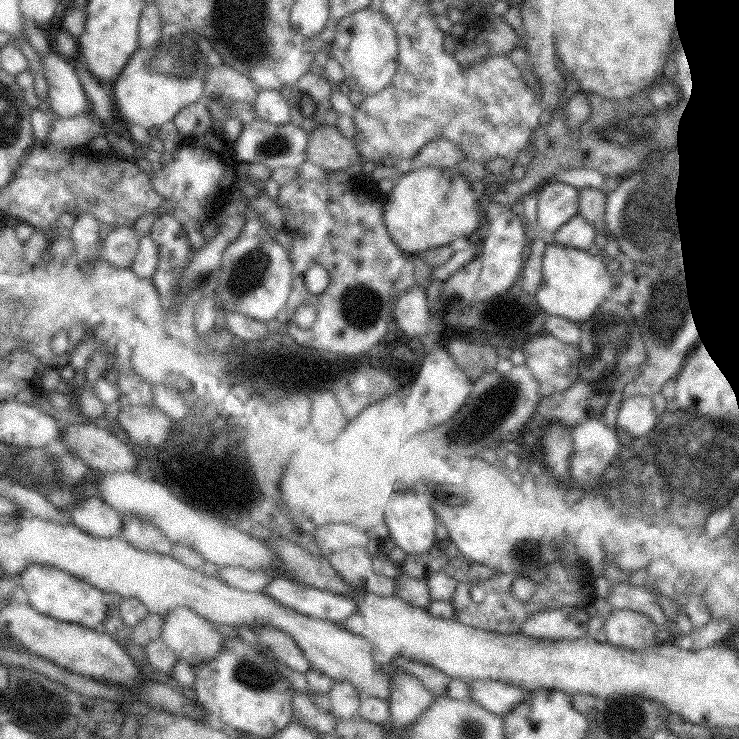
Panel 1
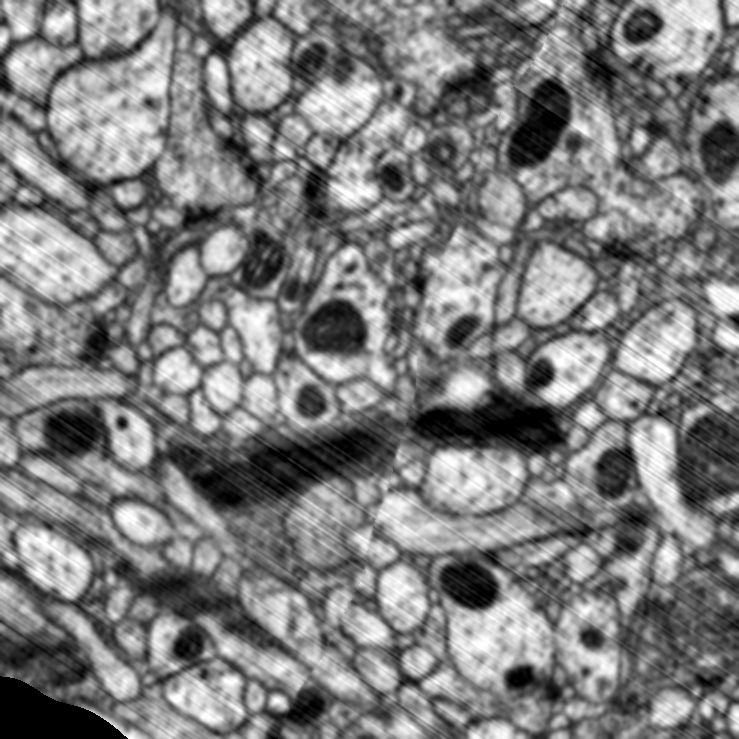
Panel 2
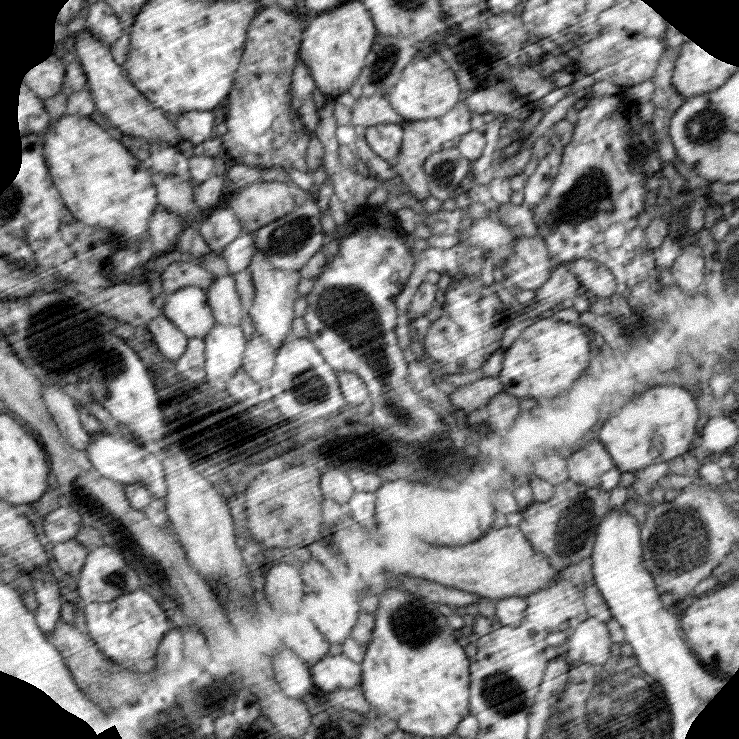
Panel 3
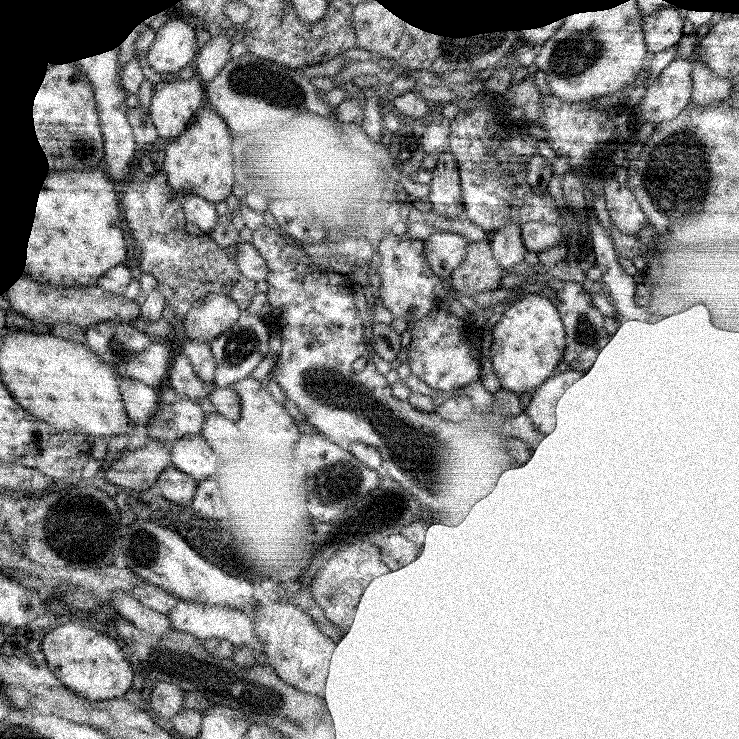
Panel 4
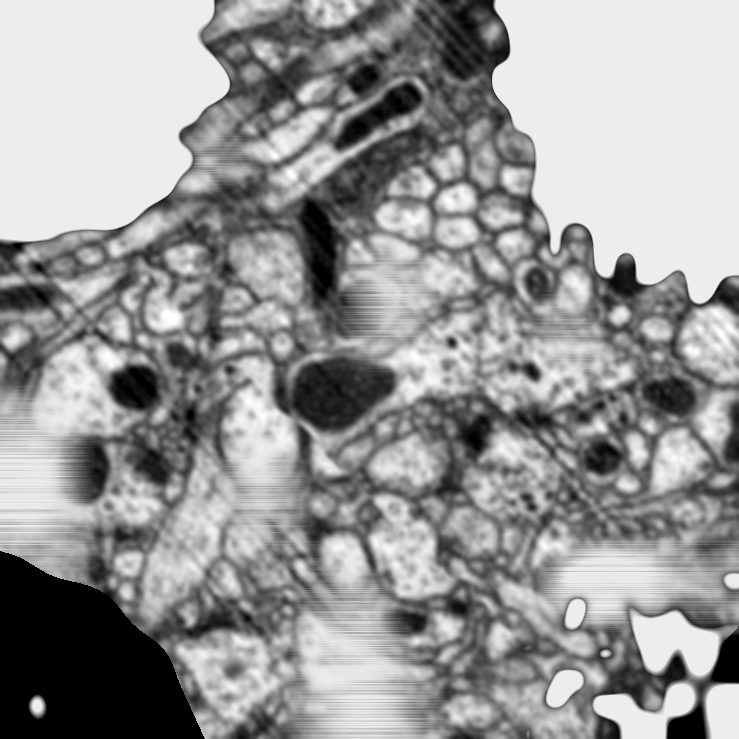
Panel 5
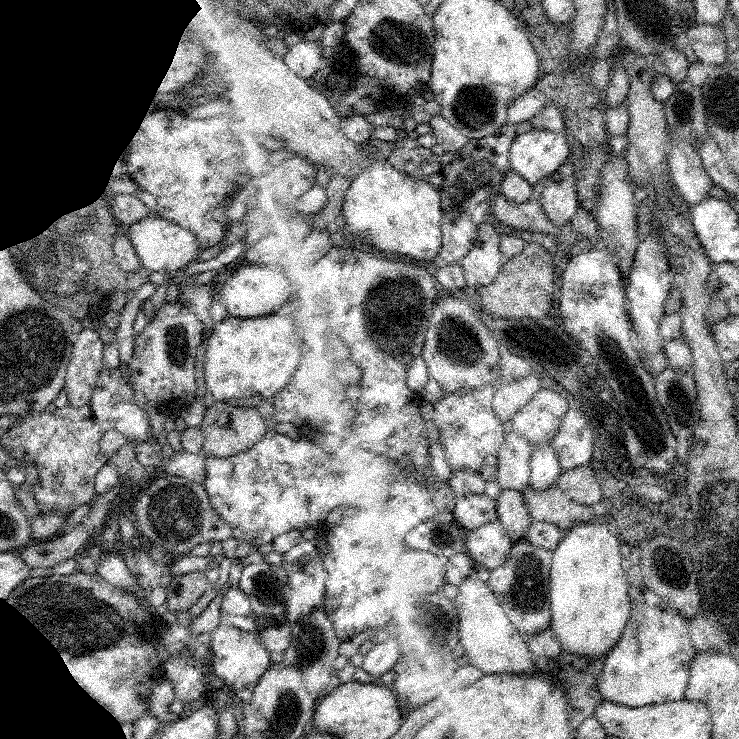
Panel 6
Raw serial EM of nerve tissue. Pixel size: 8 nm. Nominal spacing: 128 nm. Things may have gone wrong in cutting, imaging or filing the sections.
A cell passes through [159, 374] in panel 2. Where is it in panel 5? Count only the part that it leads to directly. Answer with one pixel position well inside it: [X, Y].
[460, 198]

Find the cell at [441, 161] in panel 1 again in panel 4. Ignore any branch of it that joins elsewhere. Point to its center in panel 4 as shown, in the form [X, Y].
[537, 237]

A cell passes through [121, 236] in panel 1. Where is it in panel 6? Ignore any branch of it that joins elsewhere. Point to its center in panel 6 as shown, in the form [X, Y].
[417, 570]

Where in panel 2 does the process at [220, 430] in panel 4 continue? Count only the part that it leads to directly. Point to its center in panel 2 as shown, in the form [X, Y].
[203, 344]

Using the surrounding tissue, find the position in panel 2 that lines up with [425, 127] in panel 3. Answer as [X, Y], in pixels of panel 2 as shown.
[363, 131]

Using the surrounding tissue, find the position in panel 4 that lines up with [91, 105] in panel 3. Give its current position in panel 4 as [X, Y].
[4, 309]

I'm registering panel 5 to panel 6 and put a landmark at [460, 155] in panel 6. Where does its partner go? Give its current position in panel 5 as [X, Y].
[179, 390]

